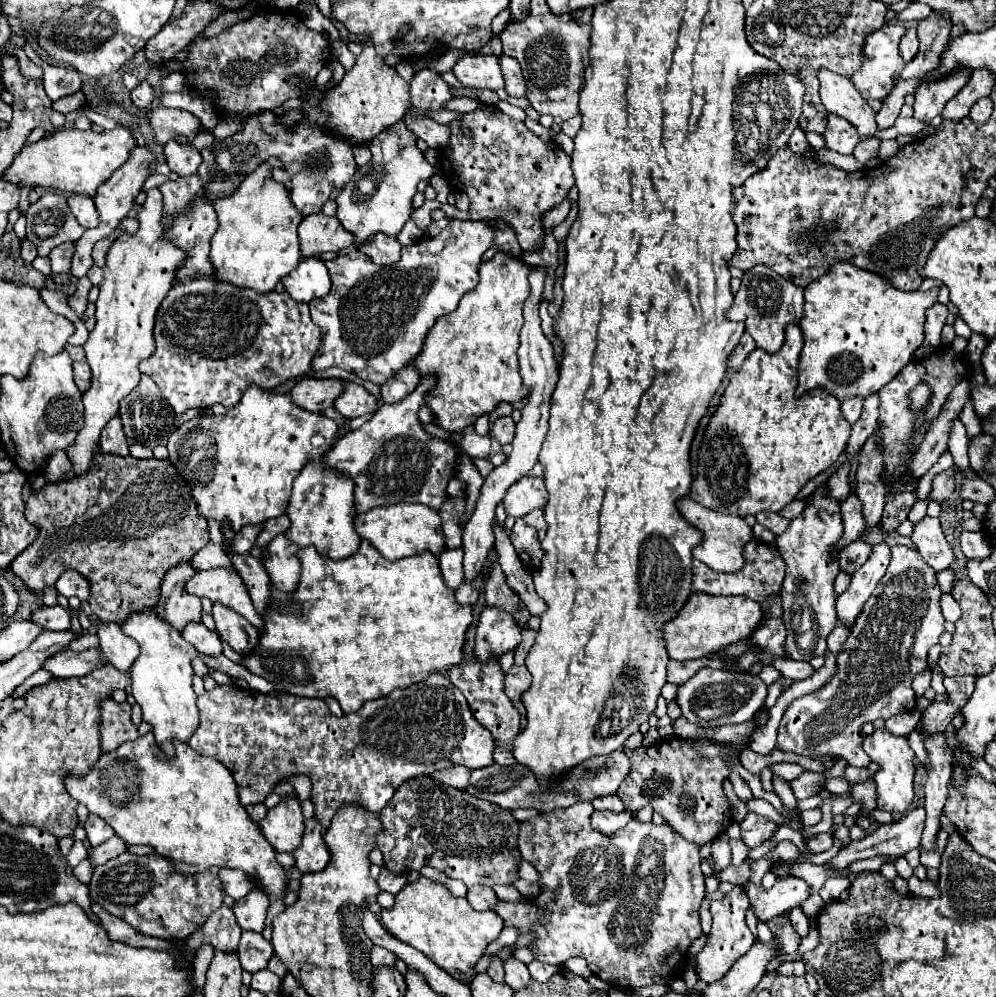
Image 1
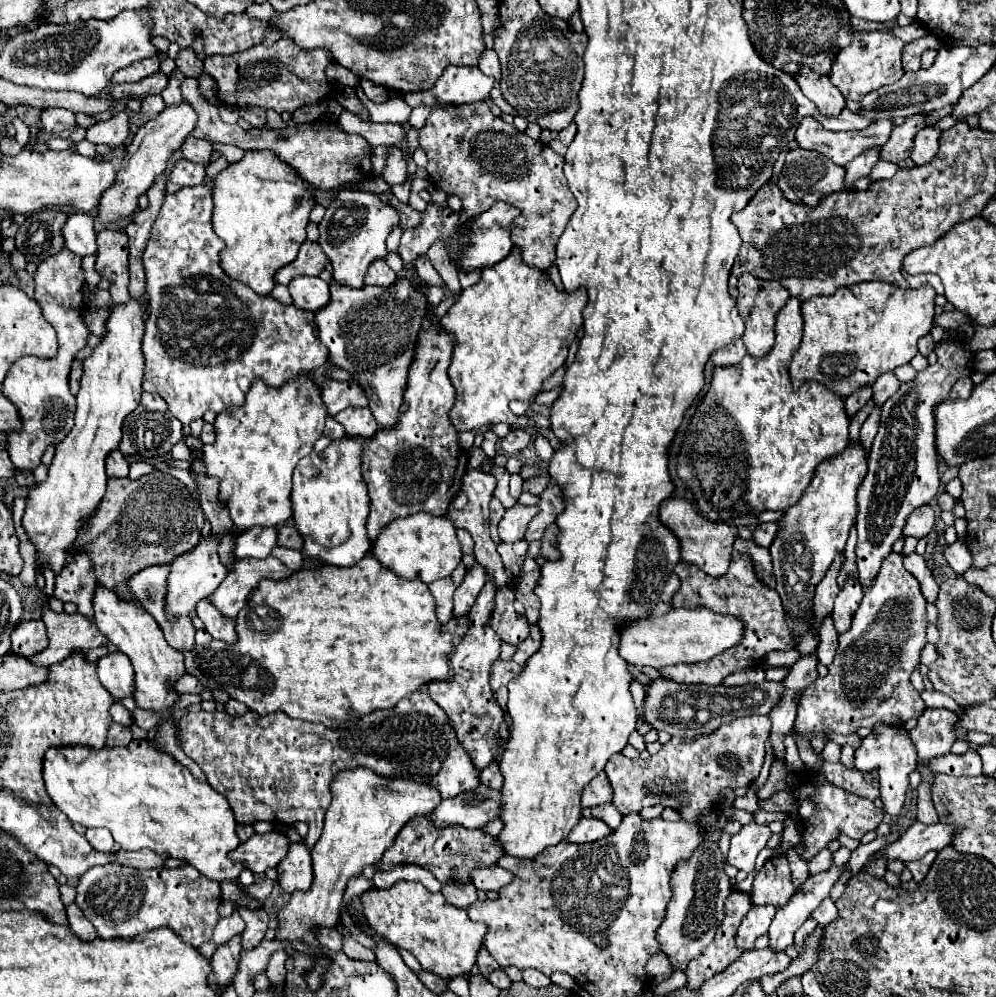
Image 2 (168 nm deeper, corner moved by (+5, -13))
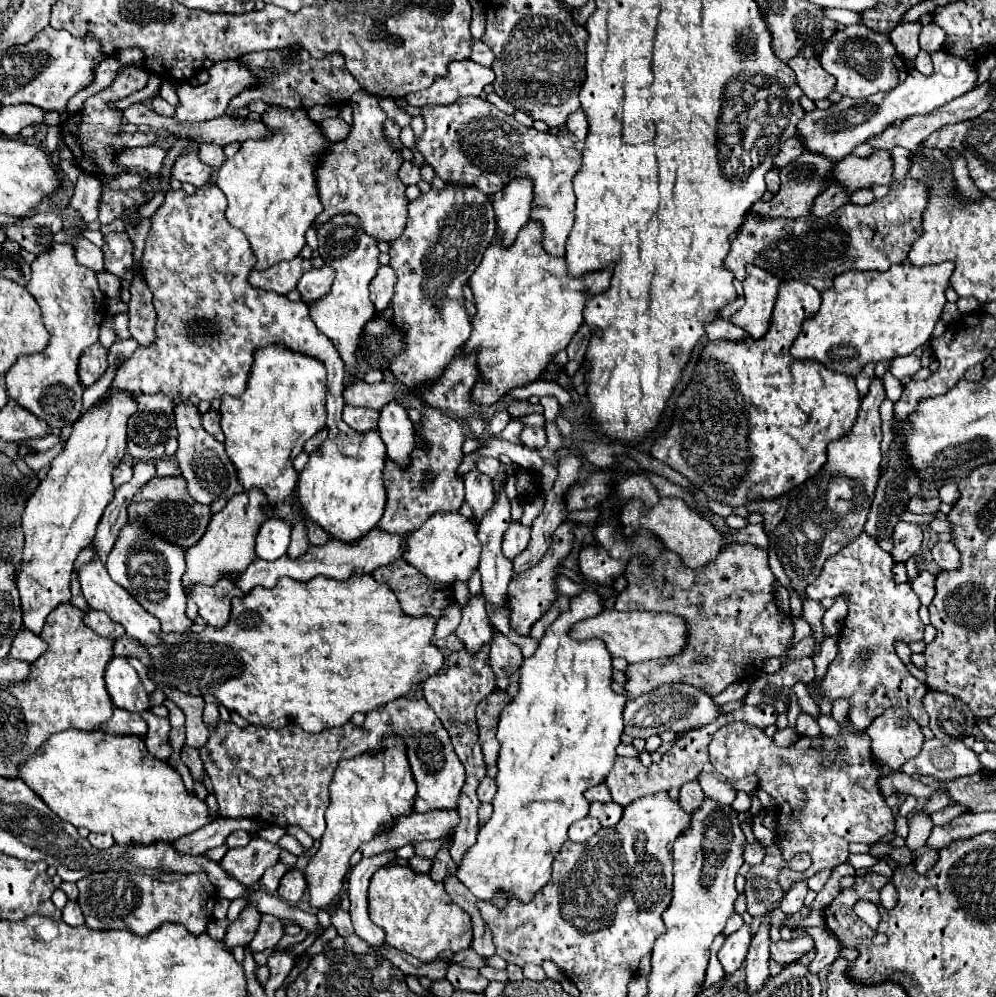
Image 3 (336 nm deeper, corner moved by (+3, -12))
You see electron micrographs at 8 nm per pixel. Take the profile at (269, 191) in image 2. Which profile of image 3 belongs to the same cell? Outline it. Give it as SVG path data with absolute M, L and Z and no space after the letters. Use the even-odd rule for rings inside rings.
M272 108L262 122L276 134L266 140L246 140L216 172L216 186L228 198L228 222L242 230L256 256L256 270L296 258L306 246L306 230L322 212L314 184L314 168L328 140L304 110Z

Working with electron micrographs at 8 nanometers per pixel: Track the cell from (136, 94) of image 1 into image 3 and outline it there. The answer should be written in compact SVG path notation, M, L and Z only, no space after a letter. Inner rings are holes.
M154 96L152 98L152 108L154 108L154 112L156 114L160 114L160 116L174 116L174 106L170 106L164 98L160 98L160 96Z

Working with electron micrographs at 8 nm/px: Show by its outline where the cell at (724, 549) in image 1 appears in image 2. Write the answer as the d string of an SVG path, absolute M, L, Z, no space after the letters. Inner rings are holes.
M670 497L670 499L662 501L658 519L680 541L680 555L682 555L682 559L686 559L686 563L694 563L696 567L700 567L704 573L708 573L712 577L722 577L728 571L732 543L738 533L736 527L730 527L726 523L712 523L712 521L700 517L694 511L692 503L684 497Z

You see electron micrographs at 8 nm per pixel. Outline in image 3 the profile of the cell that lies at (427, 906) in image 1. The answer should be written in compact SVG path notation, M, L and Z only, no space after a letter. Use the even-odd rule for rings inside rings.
M408 866L376 870L368 888L368 910L372 922L384 928L390 946L408 952L422 962L430 962L448 950L468 950L472 944L470 916L450 900L442 884L436 884L428 874L412 872Z

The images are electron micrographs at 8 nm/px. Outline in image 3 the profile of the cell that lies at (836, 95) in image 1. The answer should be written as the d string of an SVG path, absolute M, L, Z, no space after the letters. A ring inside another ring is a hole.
M796 56L792 58L792 62L788 62L788 66L796 72L798 86L810 100L826 100L834 92L836 80L820 66L816 58L806 60L802 56Z

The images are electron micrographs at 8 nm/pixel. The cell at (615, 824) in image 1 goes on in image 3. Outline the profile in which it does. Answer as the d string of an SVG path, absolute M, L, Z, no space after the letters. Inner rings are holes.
M586 816L586 818L582 818L582 820L578 820L578 822L574 822L574 824L570 826L568 838L570 838L572 842L584 842L584 840L592 838L600 828L602 828L602 826L600 826L600 822L598 822L596 818Z

